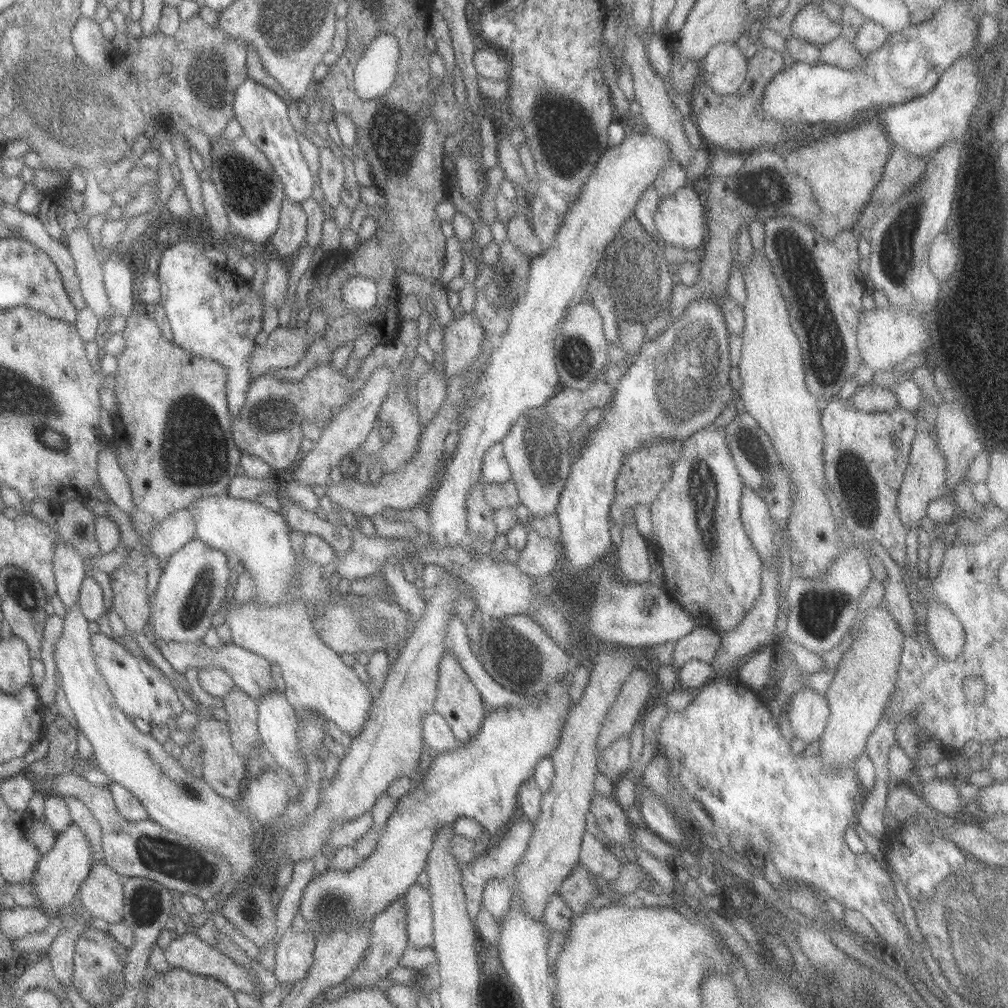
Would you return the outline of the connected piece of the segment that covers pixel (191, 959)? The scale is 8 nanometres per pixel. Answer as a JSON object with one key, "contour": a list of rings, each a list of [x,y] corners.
{"contour":[[[186,932],[181,936],[173,935],[167,948],[163,950],[163,954],[169,968],[177,968],[193,975],[203,975],[213,978],[222,982],[234,993],[243,992],[243,994],[247,994],[247,996],[250,996],[253,1000],[259,1000],[261,997],[262,993],[254,987],[252,980],[248,978],[248,970],[237,966],[235,962],[231,962],[225,954],[221,954],[216,948],[208,946],[193,933]]]}

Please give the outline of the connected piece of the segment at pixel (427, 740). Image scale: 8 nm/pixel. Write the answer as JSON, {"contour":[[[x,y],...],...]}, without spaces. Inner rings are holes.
{"contour":[[[432,710],[422,716],[421,730],[424,743],[431,748],[433,754],[453,750],[460,744],[447,723]]]}

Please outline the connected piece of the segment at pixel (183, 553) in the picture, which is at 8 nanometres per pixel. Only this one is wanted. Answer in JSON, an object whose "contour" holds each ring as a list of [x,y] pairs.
{"contour":[[[197,537],[190,539],[164,564],[155,591],[148,596],[148,617],[145,635],[157,647],[158,642],[201,642],[209,620],[218,612],[229,578],[229,559],[218,550],[209,548]]]}

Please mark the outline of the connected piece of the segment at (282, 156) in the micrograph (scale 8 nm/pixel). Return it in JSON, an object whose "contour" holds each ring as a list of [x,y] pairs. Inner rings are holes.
{"contour":[[[246,79],[234,90],[231,106],[232,115],[241,127],[243,136],[262,152],[273,172],[277,175],[284,192],[284,198],[291,202],[300,203],[309,197],[315,179],[311,176],[300,153],[296,132],[287,119],[285,101],[272,90],[253,80]]]}

